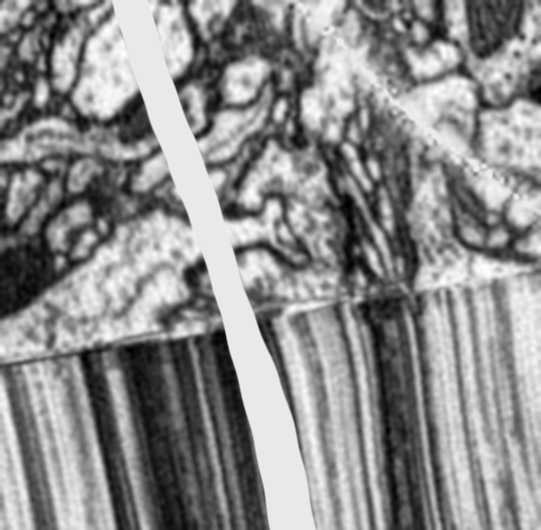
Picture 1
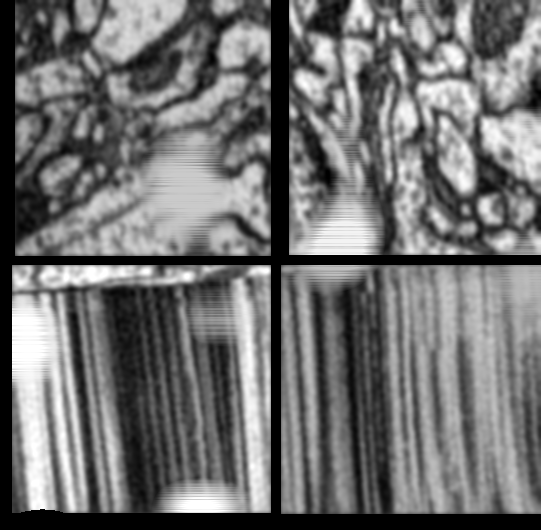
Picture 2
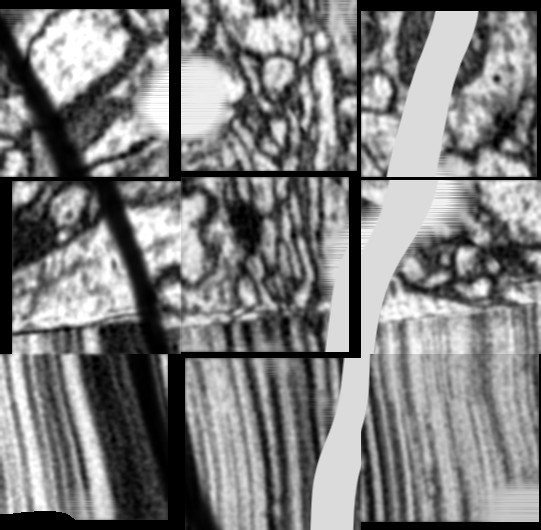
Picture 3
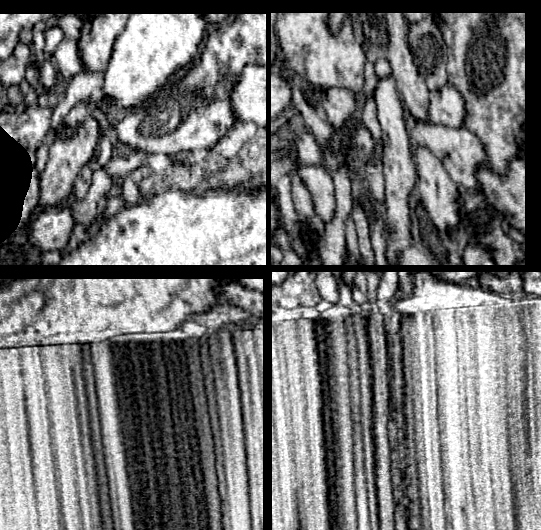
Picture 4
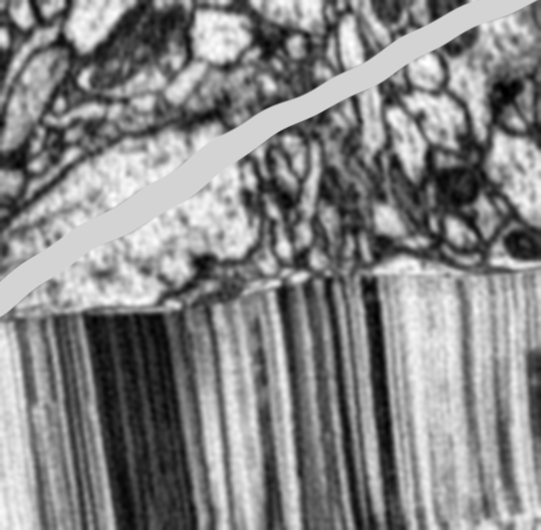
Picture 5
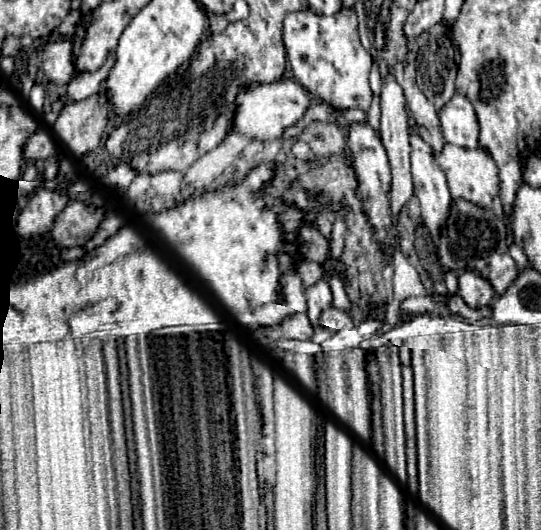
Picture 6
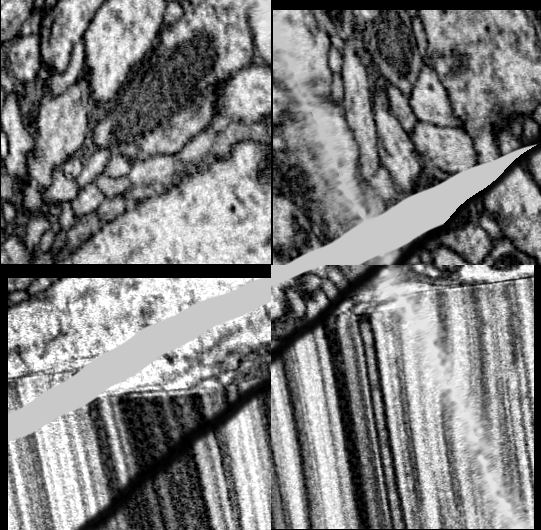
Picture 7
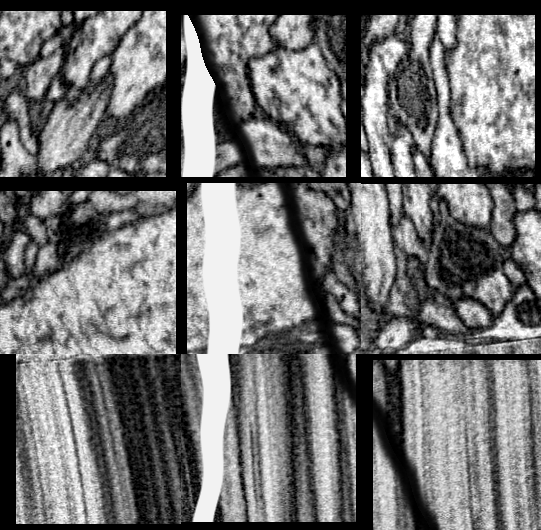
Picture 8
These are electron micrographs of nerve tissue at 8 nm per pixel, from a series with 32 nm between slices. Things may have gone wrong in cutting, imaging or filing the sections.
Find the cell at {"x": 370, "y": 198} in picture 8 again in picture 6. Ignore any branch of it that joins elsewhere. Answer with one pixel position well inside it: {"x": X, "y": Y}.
{"x": 373, "y": 169}

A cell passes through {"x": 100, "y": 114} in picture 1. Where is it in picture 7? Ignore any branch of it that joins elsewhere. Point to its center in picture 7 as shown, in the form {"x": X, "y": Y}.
{"x": 125, "y": 28}

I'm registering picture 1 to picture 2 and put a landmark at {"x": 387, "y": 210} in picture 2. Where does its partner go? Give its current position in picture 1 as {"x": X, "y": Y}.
{"x": 409, "y": 230}

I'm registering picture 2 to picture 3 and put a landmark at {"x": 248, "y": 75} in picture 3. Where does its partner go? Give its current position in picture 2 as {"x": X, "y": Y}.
{"x": 297, "y": 39}

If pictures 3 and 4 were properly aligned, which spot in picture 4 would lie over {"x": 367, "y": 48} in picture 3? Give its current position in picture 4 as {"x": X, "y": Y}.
{"x": 432, "y": 62}

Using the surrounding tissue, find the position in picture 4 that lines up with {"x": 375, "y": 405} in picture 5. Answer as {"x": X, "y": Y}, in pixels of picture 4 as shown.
{"x": 408, "y": 437}

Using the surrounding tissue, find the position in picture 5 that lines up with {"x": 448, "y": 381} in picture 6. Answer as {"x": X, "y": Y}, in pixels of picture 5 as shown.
{"x": 415, "y": 316}

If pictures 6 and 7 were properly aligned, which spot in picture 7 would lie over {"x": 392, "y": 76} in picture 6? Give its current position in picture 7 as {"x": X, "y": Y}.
{"x": 353, "y": 59}

